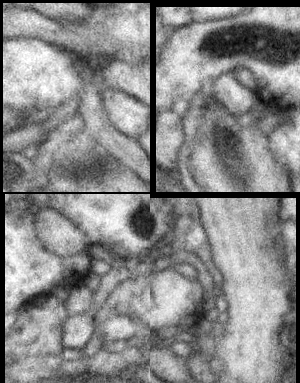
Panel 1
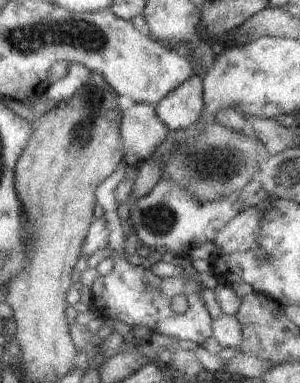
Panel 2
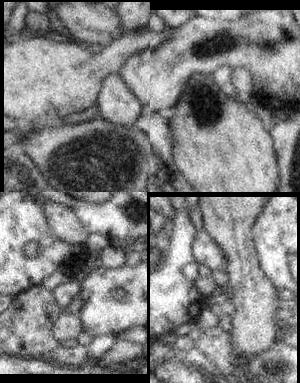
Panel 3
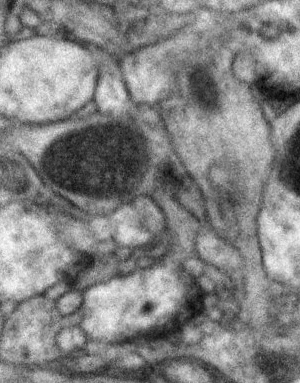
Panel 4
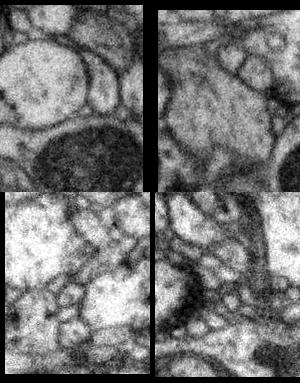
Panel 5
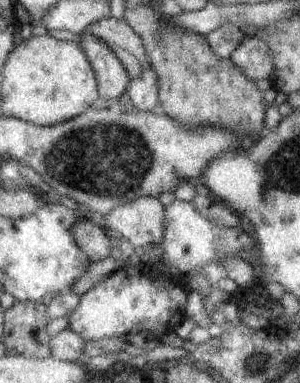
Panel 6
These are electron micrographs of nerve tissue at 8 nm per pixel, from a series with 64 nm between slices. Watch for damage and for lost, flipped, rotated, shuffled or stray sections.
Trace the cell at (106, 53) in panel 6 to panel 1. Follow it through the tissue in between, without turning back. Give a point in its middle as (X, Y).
(135, 118)

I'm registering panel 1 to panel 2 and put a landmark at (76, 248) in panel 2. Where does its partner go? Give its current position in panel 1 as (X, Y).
(218, 254)

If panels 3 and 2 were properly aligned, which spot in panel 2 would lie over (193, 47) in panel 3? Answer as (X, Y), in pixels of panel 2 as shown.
(105, 38)

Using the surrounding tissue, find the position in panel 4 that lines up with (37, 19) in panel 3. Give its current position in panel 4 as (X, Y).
(33, 17)

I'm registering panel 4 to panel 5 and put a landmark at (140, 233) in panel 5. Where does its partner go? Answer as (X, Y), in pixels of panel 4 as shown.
(136, 243)

